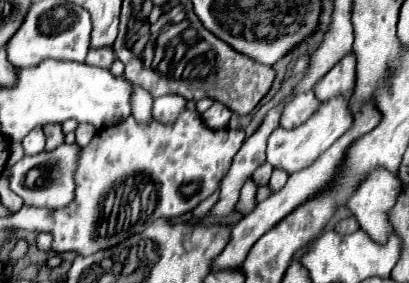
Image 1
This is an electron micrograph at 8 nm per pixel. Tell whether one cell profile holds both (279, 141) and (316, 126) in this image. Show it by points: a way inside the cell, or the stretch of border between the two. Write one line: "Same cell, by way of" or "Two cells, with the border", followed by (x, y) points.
Same cell, by way of (279, 140)

